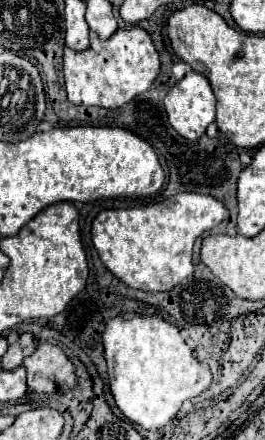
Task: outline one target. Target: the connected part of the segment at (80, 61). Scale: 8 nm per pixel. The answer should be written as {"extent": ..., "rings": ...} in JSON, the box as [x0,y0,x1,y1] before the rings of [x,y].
{"extent":[63,26,161,108],"rings":[[[133,26],[129,30],[119,28],[107,40],[101,40],[99,36],[95,36],[95,32],[91,32],[89,38],[91,44],[87,50],[75,52],[71,48],[65,48],[63,76],[65,76],[67,100],[71,104],[119,108],[127,104],[131,98],[149,90],[149,86],[159,74],[161,64],[153,40],[143,28],[139,26]]]}

